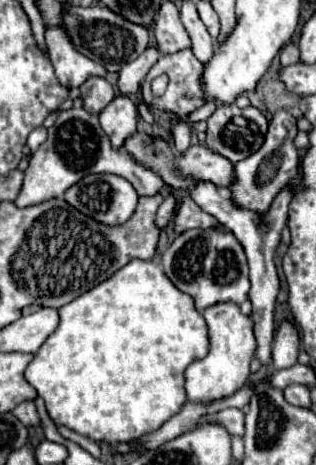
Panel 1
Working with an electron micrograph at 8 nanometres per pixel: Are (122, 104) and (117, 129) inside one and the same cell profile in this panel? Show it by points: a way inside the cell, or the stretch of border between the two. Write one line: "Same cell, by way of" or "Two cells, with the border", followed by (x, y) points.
Same cell, by way of (130, 115)

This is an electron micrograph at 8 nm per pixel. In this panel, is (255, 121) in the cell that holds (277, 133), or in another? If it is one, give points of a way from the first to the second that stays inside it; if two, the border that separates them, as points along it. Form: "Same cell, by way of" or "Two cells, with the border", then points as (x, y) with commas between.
Two cells, with the border (235, 164), (238, 161), (251, 157), (262, 147), (267, 135), (269, 120)

